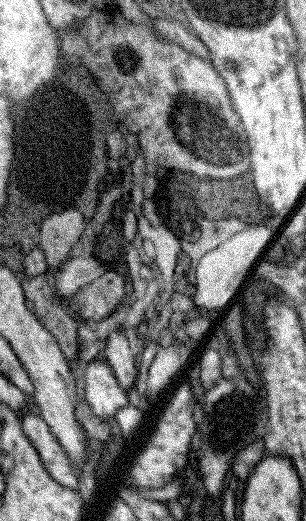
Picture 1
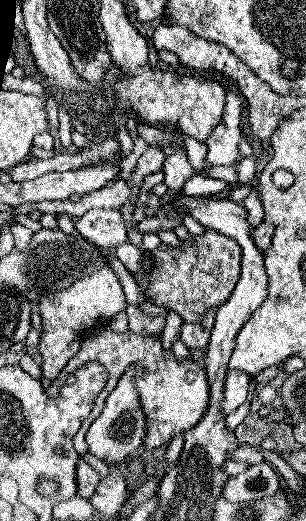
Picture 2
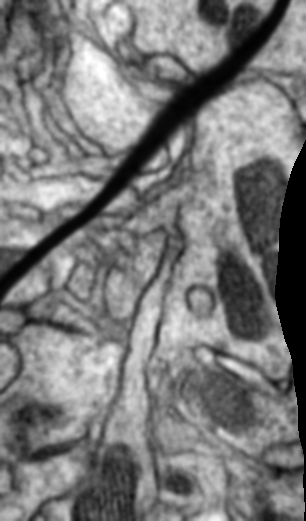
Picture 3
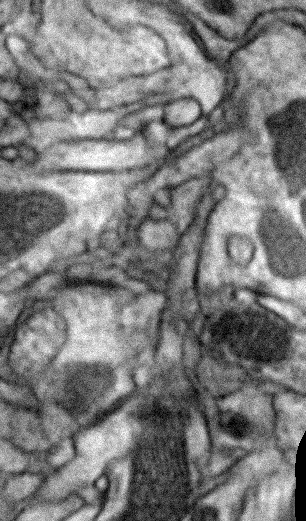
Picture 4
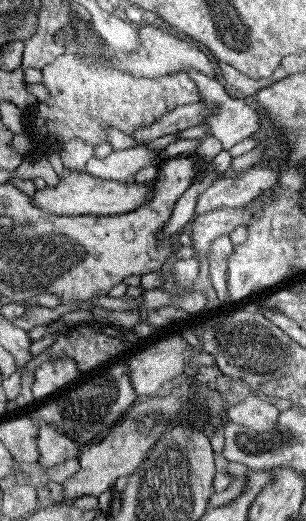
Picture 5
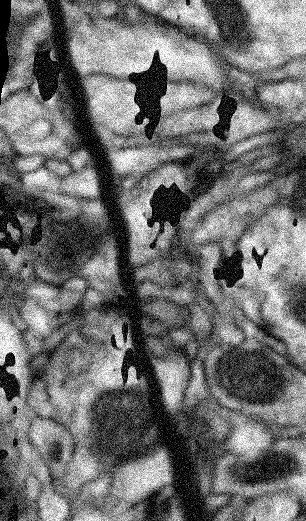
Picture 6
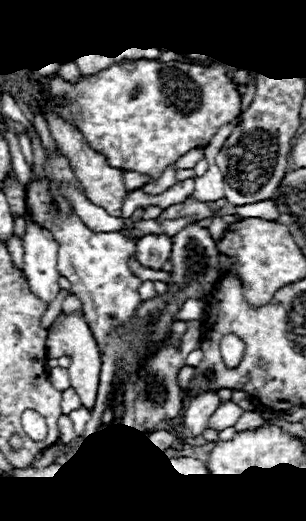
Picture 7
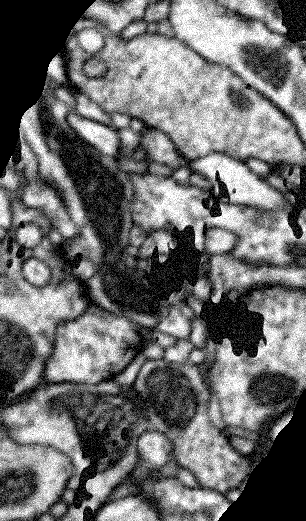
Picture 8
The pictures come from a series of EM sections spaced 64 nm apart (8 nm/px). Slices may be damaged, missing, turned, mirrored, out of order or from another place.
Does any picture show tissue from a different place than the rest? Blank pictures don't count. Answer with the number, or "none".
1

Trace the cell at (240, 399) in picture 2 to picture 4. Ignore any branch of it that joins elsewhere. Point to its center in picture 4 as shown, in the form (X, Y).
(191, 305)

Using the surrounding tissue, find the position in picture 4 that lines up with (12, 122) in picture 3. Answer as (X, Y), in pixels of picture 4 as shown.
(0, 66)

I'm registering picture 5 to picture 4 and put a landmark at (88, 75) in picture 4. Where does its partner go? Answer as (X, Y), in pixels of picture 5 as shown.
(110, 113)

